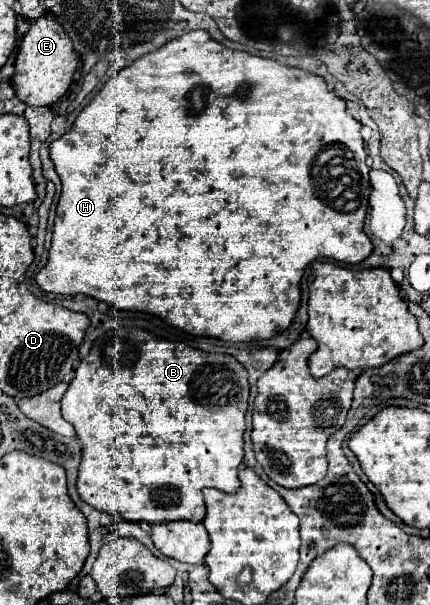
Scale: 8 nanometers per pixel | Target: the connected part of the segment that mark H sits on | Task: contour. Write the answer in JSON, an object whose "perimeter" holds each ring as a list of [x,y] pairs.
{"perimeter":[[[190,31],[172,39],[110,79],[90,105],[82,109],[72,129],[50,143],[50,159],[62,179],[62,195],[56,209],[50,257],[46,267],[38,273],[36,283],[48,293],[88,295],[117,310],[156,315],[168,325],[196,337],[216,337],[234,343],[270,339],[286,331],[296,317],[302,299],[300,281],[312,261],[334,259],[358,265],[370,257],[374,249],[370,237],[364,233],[370,169],[366,165],[366,147],[360,137],[360,127],[362,125],[346,113],[346,101],[338,99],[318,75],[246,51],[232,51],[210,39],[206,31]]]}

